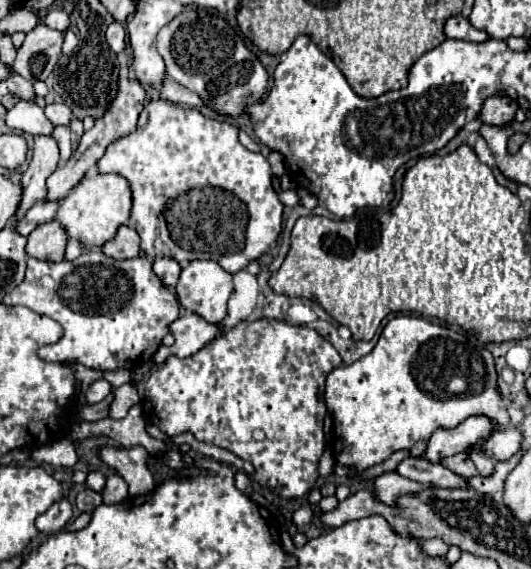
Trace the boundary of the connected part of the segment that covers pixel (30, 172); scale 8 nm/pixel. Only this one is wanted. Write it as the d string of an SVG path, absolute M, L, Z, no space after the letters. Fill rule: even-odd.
M48 136L34 138L34 154L30 160L28 170L22 174L22 202L16 212L16 220L24 216L24 212L40 202L46 196L46 178L58 168L58 140Z

